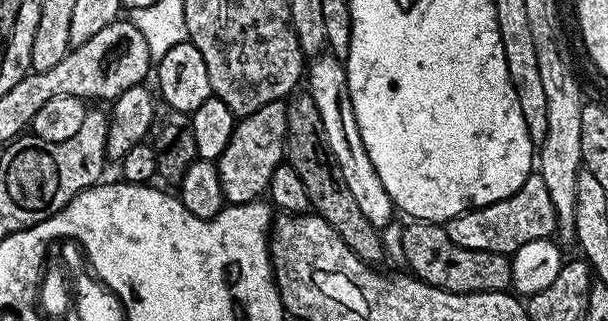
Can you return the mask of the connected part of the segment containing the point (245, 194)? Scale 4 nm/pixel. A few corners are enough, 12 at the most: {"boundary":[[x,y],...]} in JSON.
{"boundary":[[282,101],[238,119],[217,159],[224,199],[262,199],[284,161]]}

